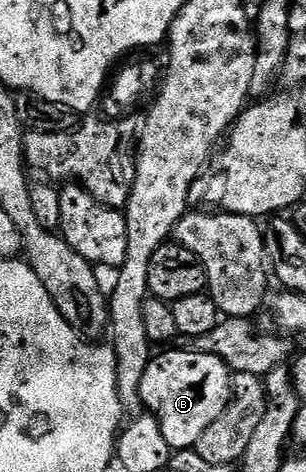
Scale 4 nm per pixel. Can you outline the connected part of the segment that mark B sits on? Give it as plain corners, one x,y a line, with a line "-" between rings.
194,348
156,352
141,375
138,400
150,416
159,420
165,443
173,451
194,449
205,427
217,419
227,406
233,392
233,371
217,355
196,353

